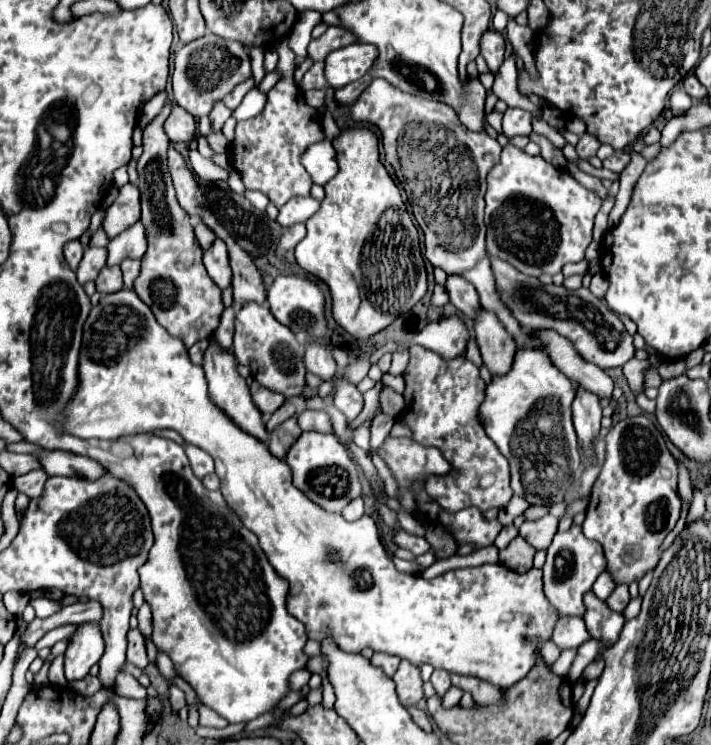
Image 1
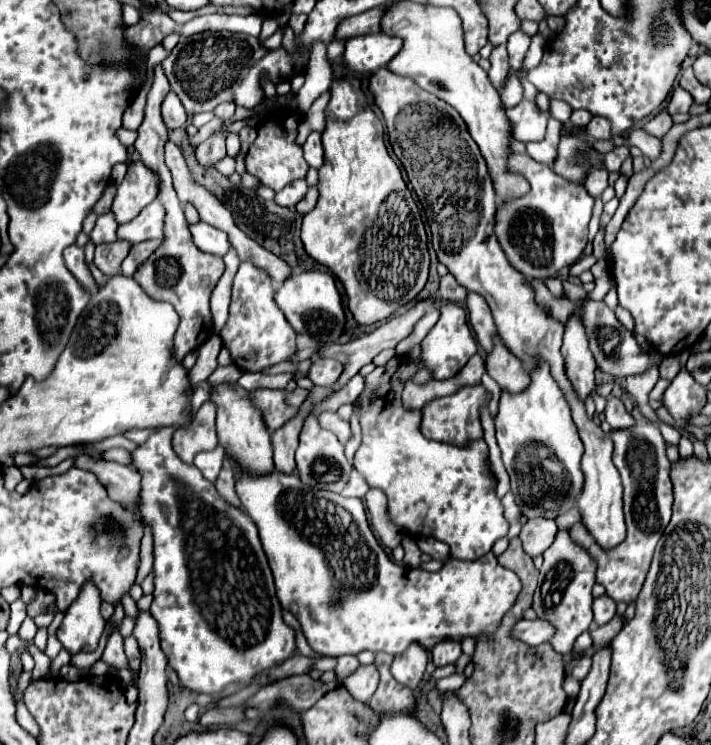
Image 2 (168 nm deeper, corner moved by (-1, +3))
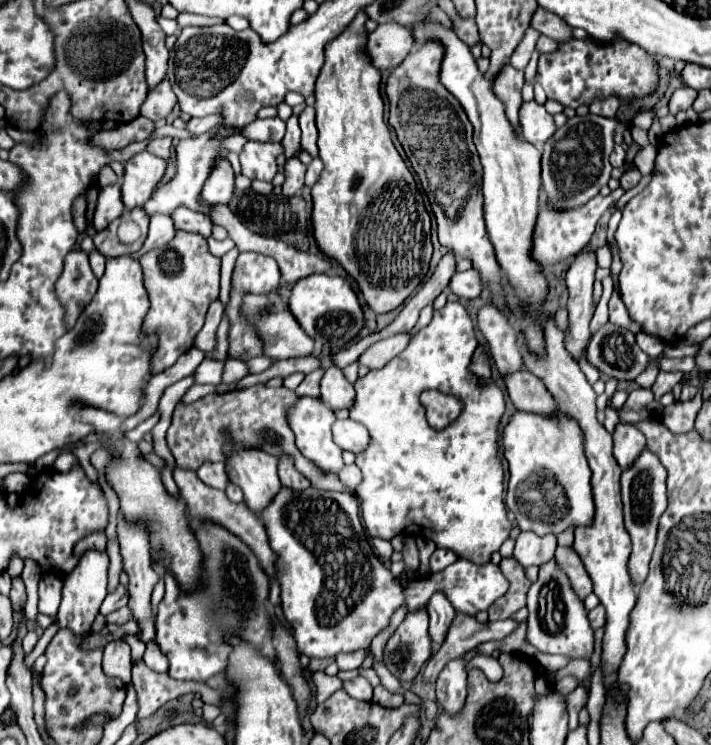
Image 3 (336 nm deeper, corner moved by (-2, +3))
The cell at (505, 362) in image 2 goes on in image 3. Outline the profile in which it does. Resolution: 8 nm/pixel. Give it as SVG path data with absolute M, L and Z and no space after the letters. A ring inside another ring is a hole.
M528 370L510 374L506 378L506 388L510 400L522 412L532 412L542 416L554 416L558 412L554 396L548 392L544 382Z

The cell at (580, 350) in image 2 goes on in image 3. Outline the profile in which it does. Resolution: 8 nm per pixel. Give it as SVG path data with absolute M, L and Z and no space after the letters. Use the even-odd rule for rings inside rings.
M584 250L576 254L568 276L566 284L570 290L568 298L568 320L570 320L570 332L566 336L566 350L578 360L588 344L590 330L588 324L594 314L592 306L592 284L594 284L594 274L598 270L596 264L596 252L594 250Z

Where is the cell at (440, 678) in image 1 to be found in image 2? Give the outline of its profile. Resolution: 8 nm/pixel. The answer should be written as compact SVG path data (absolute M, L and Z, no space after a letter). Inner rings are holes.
M451 640L441 642L441 644L437 644L437 646L431 650L431 658L433 658L435 668L453 664L453 662L457 662L459 656L461 656L461 644L459 644L459 642L451 642Z

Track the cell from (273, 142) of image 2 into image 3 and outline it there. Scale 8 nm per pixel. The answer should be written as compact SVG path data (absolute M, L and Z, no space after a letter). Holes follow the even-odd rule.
M250 140L240 152L242 174L250 180L270 182L276 174L276 156L280 154L282 154L282 146L278 142Z

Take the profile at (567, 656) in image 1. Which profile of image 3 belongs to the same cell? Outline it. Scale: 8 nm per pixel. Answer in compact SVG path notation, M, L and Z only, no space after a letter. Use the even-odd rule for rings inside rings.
M556 562L540 566L538 582L528 590L528 642L540 652L568 656L570 660L590 658L594 652L594 630L586 618L584 604L576 598L568 578L556 568Z

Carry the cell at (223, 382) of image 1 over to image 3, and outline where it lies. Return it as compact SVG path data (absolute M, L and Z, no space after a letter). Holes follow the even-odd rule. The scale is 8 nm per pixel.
M242 450L230 456L226 462L230 482L242 490L246 506L256 516L262 514L262 510L274 500L276 492L282 488L276 466L278 460L260 450Z

